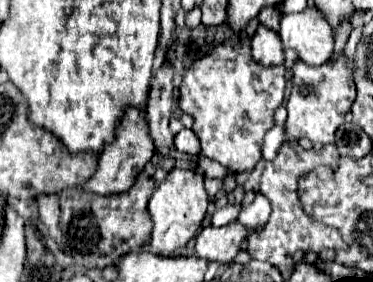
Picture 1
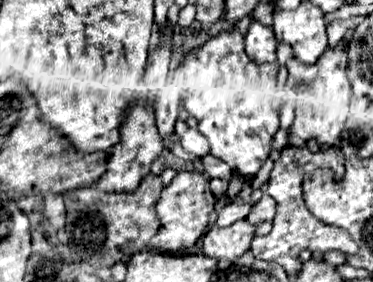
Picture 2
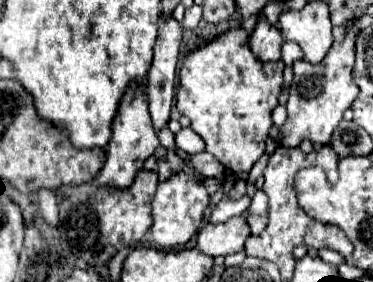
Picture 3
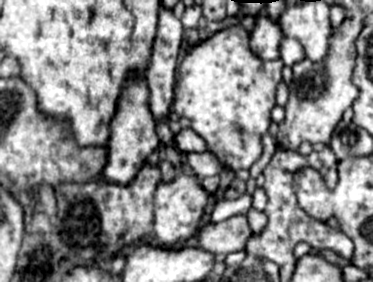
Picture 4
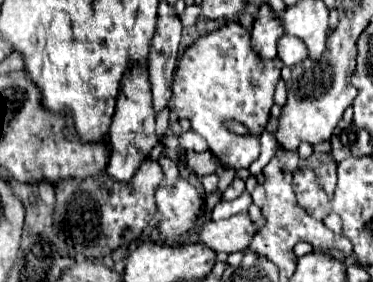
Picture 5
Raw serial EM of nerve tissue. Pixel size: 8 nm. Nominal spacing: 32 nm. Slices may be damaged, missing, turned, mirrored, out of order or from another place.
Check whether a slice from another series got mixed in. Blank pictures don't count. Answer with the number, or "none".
none

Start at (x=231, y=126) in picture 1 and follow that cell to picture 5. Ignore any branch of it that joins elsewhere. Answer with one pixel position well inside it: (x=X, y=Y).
(x=221, y=77)

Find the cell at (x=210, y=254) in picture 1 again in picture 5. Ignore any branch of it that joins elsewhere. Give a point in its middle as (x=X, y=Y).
(x=234, y=235)

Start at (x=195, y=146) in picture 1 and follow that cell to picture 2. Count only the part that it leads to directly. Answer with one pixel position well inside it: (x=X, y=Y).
(x=193, y=142)

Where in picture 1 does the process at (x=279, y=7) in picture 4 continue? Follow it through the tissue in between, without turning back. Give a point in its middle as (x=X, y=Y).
(x=271, y=16)

